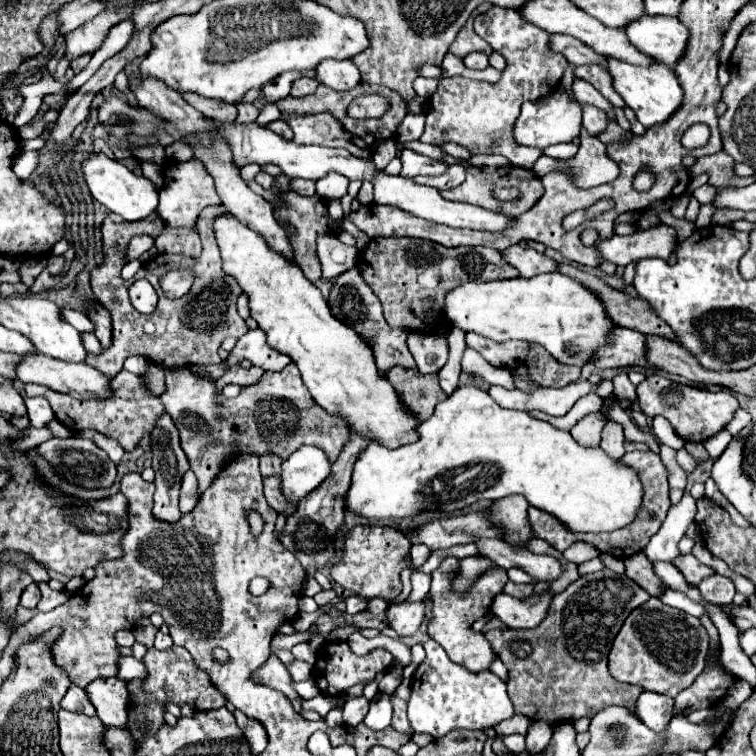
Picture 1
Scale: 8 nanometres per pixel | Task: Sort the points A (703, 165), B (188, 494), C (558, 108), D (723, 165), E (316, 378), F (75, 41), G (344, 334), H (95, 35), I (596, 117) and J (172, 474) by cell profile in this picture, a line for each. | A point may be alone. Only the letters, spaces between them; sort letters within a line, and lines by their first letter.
A D
B
C
E G
F H
I
J

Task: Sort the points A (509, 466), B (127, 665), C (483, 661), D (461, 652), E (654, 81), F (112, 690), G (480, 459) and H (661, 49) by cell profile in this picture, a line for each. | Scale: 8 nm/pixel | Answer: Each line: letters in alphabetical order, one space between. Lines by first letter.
A G
B
C D
E
F
H

